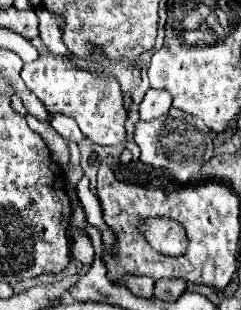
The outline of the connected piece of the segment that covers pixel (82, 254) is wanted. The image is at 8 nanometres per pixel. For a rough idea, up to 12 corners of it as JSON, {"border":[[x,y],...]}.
{"border":[[71,228],[71,256],[89,266],[95,260],[91,238]]}

